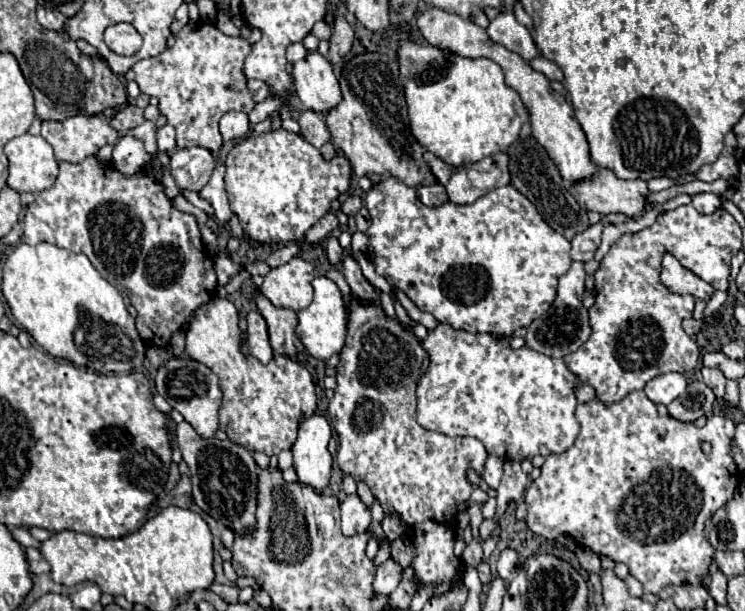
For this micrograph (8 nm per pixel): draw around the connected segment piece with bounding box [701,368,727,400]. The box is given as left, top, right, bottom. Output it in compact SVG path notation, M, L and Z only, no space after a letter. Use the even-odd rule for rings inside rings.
M703 368L703 382L715 392L715 396L721 400L723 394L725 394L725 376L721 370L715 370L715 368Z

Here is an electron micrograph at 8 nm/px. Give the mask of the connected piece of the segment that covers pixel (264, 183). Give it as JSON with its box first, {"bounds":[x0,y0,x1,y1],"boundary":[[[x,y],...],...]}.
{"bounds":[225,128,351,246],"boundary":[[[283,128],[251,136],[231,148],[225,160],[225,192],[229,196],[231,212],[239,218],[245,234],[257,242],[269,246],[283,246],[287,242],[303,242],[311,226],[315,226],[331,208],[331,200],[351,188],[351,164],[345,156],[325,160],[321,152],[305,142],[299,134],[291,134]]]}

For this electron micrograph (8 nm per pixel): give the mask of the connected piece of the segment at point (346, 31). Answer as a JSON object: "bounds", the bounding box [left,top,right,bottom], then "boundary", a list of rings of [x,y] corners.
{"bounds":[329,16,353,64],"boundary":[[[337,16],[335,24],[333,24],[333,36],[329,40],[329,62],[337,64],[341,62],[351,46],[353,46],[353,28],[347,24],[347,20],[343,16]]]}

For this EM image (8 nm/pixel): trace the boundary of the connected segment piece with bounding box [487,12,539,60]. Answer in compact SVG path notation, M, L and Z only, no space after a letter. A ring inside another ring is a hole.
M511 12L499 14L495 20L491 20L487 26L487 34L493 42L503 44L505 48L517 52L525 60L531 60L539 54L539 50L533 44L531 32L525 26L521 26Z

